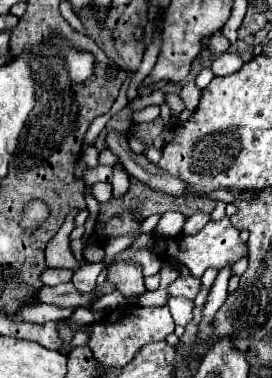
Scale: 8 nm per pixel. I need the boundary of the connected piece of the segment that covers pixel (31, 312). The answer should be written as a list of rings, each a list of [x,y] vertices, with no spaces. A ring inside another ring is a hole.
[[[30,305],[30,307],[22,307],[22,311],[18,311],[16,317],[30,323],[50,323],[50,321],[62,321],[70,317],[72,311],[74,309],[60,309],[54,305],[34,305],[34,307]]]

